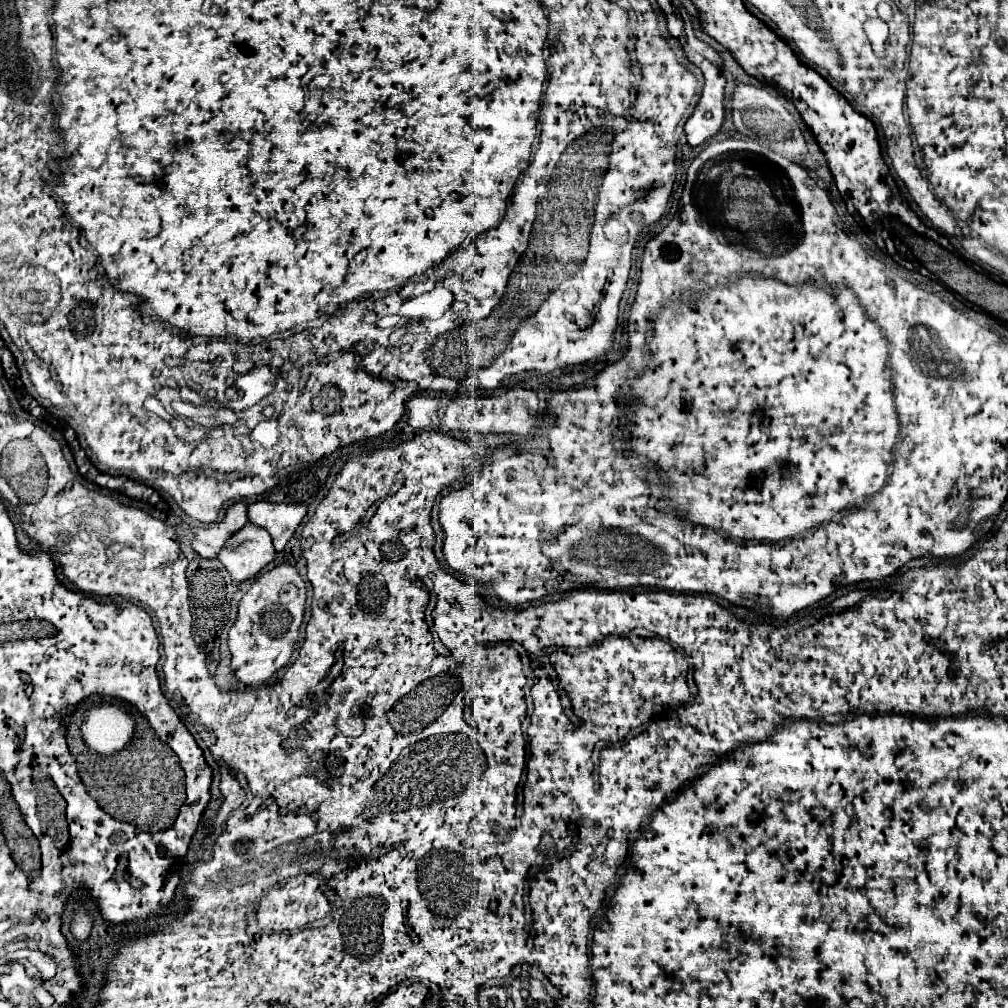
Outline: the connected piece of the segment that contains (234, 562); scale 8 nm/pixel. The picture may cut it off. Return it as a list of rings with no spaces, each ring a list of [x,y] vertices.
[[[246,524],[234,532],[218,552],[218,560],[236,582],[254,578],[274,560],[274,556],[276,550],[268,532],[264,532],[264,528],[256,528],[254,524]]]

